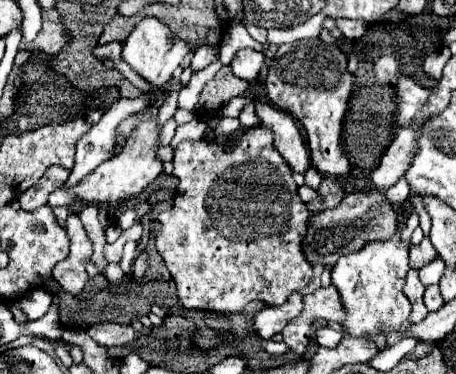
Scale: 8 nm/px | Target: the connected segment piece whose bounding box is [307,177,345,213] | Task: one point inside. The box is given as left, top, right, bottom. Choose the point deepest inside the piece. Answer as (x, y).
(329, 195)

